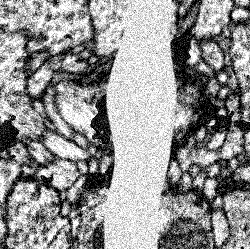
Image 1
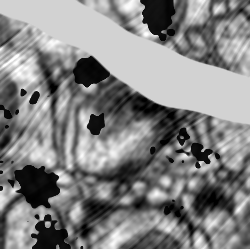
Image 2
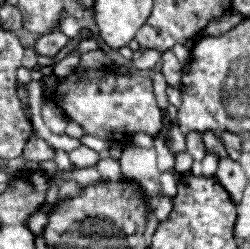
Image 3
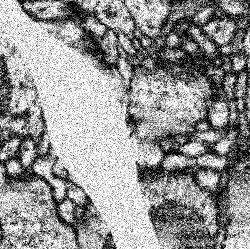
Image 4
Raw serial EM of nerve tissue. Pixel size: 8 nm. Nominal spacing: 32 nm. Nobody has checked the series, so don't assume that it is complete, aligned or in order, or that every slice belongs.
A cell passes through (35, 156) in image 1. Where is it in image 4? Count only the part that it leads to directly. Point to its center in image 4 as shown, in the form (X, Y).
(28, 151)

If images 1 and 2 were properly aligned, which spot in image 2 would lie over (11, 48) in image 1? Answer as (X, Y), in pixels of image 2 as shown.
(25, 63)

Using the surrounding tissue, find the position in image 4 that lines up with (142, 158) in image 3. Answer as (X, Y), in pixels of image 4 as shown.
(141, 147)

